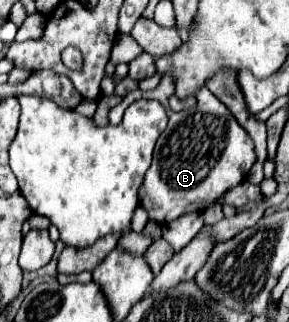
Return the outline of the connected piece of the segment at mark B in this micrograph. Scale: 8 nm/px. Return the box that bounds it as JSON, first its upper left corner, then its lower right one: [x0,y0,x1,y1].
[110,75,254,223]

